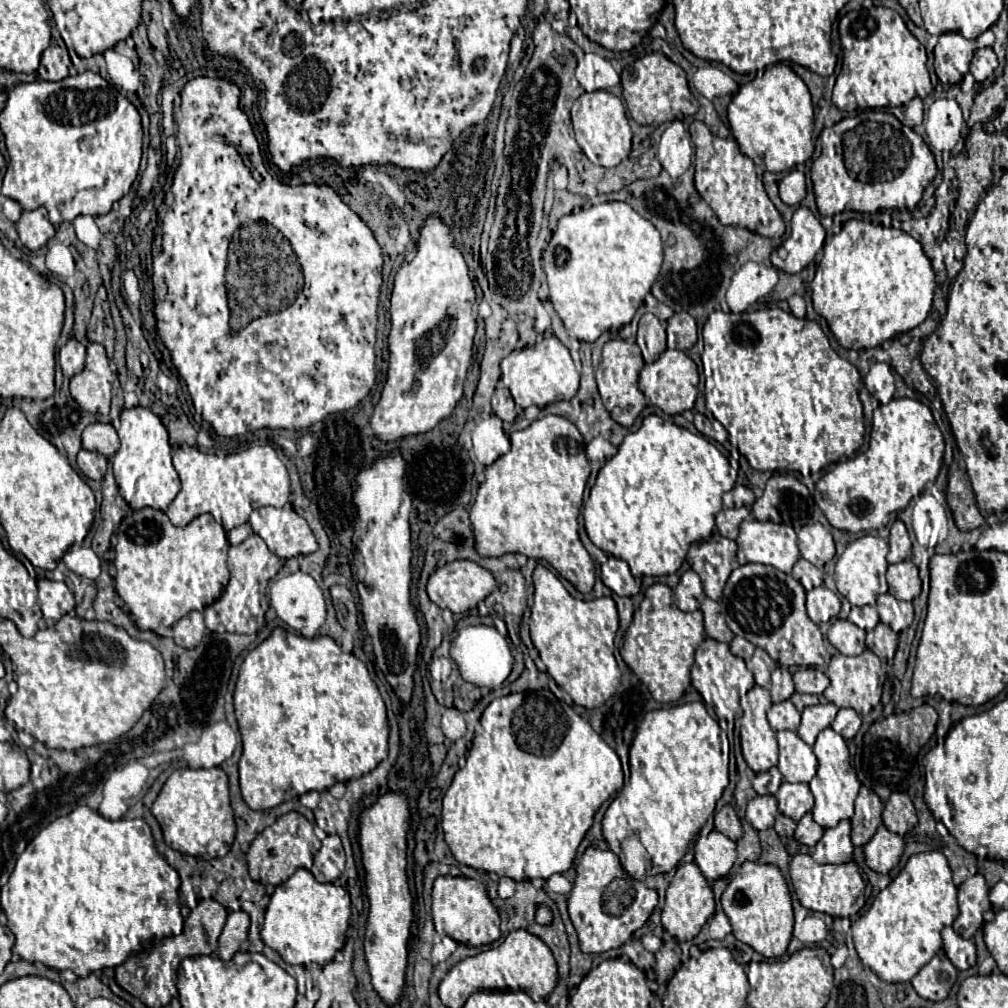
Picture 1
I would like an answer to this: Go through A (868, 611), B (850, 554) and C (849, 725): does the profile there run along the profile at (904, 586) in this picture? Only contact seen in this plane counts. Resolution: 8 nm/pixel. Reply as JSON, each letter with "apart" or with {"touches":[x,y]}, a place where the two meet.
{"A":"apart","B":{"touches":[885,578]},"C":"apart"}

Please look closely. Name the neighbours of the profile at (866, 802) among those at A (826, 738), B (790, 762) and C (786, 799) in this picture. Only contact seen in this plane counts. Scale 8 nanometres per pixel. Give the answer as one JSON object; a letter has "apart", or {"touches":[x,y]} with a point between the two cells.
{"A":{"touches":[854,803]},"B":"apart","C":"apart"}

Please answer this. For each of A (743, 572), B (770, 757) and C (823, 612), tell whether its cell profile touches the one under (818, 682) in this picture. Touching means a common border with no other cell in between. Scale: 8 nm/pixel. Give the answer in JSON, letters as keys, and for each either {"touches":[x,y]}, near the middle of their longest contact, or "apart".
{"A":{"touches":[807,666]},"B":"apart","C":"apart"}

